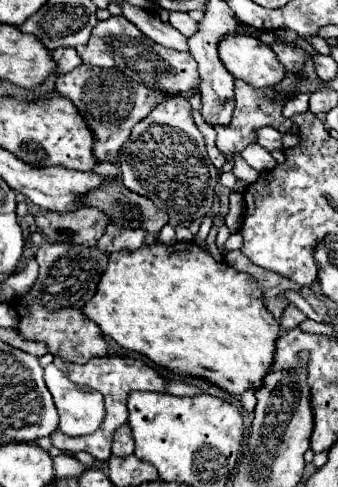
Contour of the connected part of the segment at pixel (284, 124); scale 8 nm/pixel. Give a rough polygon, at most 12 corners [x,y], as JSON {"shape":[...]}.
{"shape":[[286,72],[274,88],[234,80],[232,122],[216,126],[218,150],[240,152],[264,126],[298,134],[282,116],[300,80]]}

